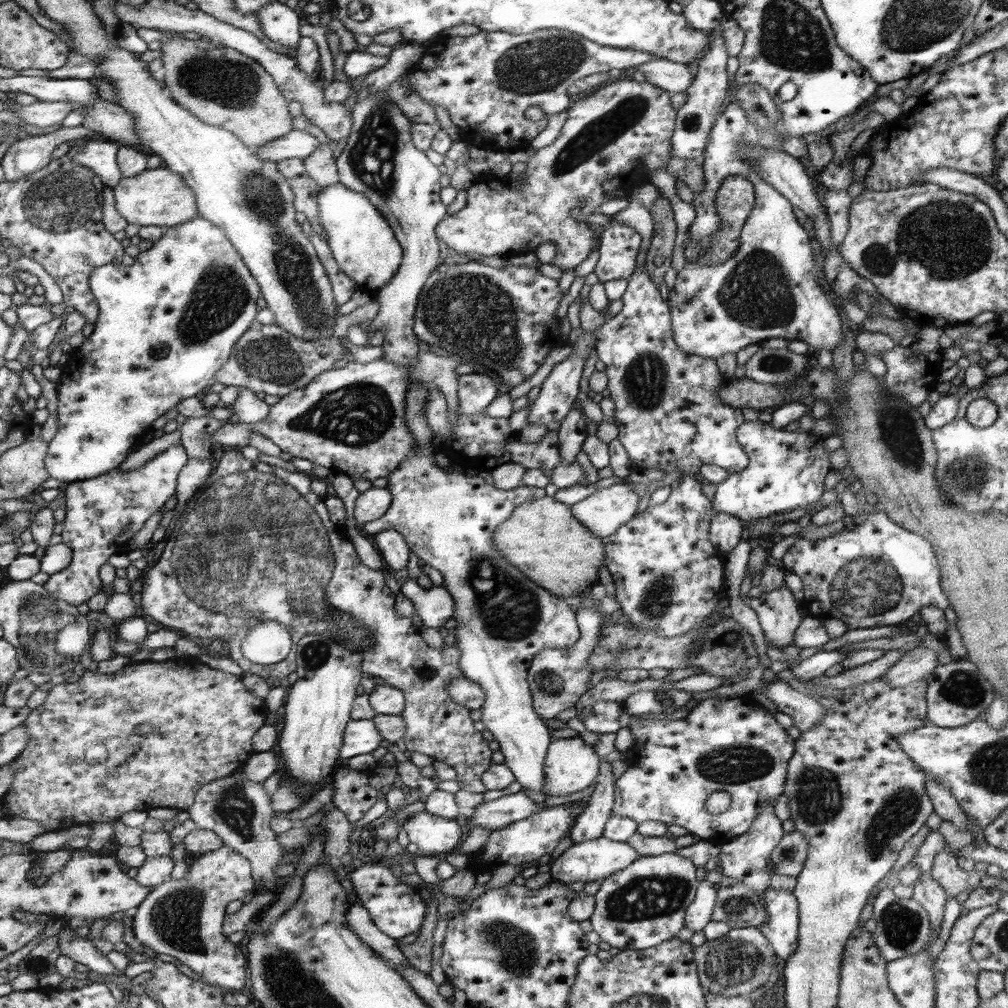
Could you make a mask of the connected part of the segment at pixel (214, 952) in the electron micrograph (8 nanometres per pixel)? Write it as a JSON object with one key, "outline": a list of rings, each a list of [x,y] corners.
{"outline":[[[223,844],[218,850],[203,854],[190,864],[184,878],[169,878],[162,884],[152,887],[138,909],[131,913],[132,932],[153,956],[173,959],[177,964],[186,964],[202,975],[206,984],[222,987],[225,995],[229,992],[240,992],[246,984],[246,956],[240,952],[236,944],[228,942],[222,936],[222,920],[226,916],[226,904],[234,900],[242,900],[247,894],[253,892],[254,887],[255,879],[251,876],[251,861]]]}

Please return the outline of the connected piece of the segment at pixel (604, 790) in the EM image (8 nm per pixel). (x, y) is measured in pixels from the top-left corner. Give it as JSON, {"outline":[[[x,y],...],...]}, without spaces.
{"outline":[[[614,756],[600,760],[600,777],[596,777],[596,789],[589,796],[587,807],[575,820],[569,836],[575,844],[585,840],[602,837],[605,824],[608,822],[615,799],[615,780],[613,774]]]}

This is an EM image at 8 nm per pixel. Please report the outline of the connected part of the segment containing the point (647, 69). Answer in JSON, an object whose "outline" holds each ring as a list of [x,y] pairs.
{"outline":[[[652,59],[650,62],[635,66],[635,68],[646,76],[646,81],[650,82],[650,84],[654,84],[670,93],[684,92],[691,86],[692,72],[686,64],[678,64],[666,59]]]}

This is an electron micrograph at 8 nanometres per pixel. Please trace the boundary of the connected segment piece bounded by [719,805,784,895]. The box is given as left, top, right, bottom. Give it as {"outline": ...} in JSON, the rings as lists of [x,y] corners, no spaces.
{"outline":[[[766,805],[759,810],[755,822],[751,824],[750,830],[742,836],[732,839],[721,845],[719,854],[720,875],[742,881],[747,887],[750,887],[756,894],[762,895],[770,887],[772,872],[768,869],[768,859],[775,846],[783,838],[784,830],[782,829],[780,817],[775,812],[775,807]]]}

